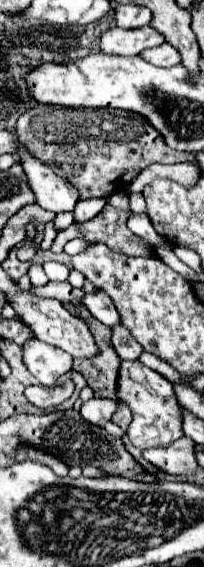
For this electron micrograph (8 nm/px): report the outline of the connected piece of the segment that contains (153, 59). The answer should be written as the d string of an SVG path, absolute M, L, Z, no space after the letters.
M164 42L164 44L160 44L160 46L154 46L154 48L148 48L148 50L140 52L140 56L142 56L146 62L150 62L150 64L154 64L154 66L164 66L164 68L174 66L174 64L180 62L178 50L172 48L168 42Z

